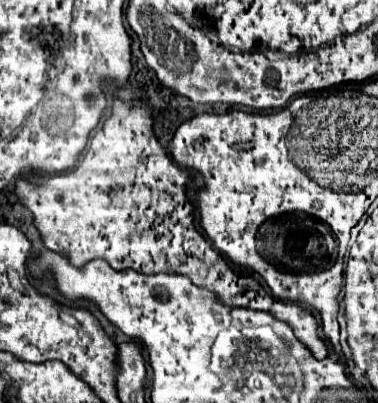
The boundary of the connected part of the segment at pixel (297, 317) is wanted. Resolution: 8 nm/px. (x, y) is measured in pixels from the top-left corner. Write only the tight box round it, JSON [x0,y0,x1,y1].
[17,101,327,359]

